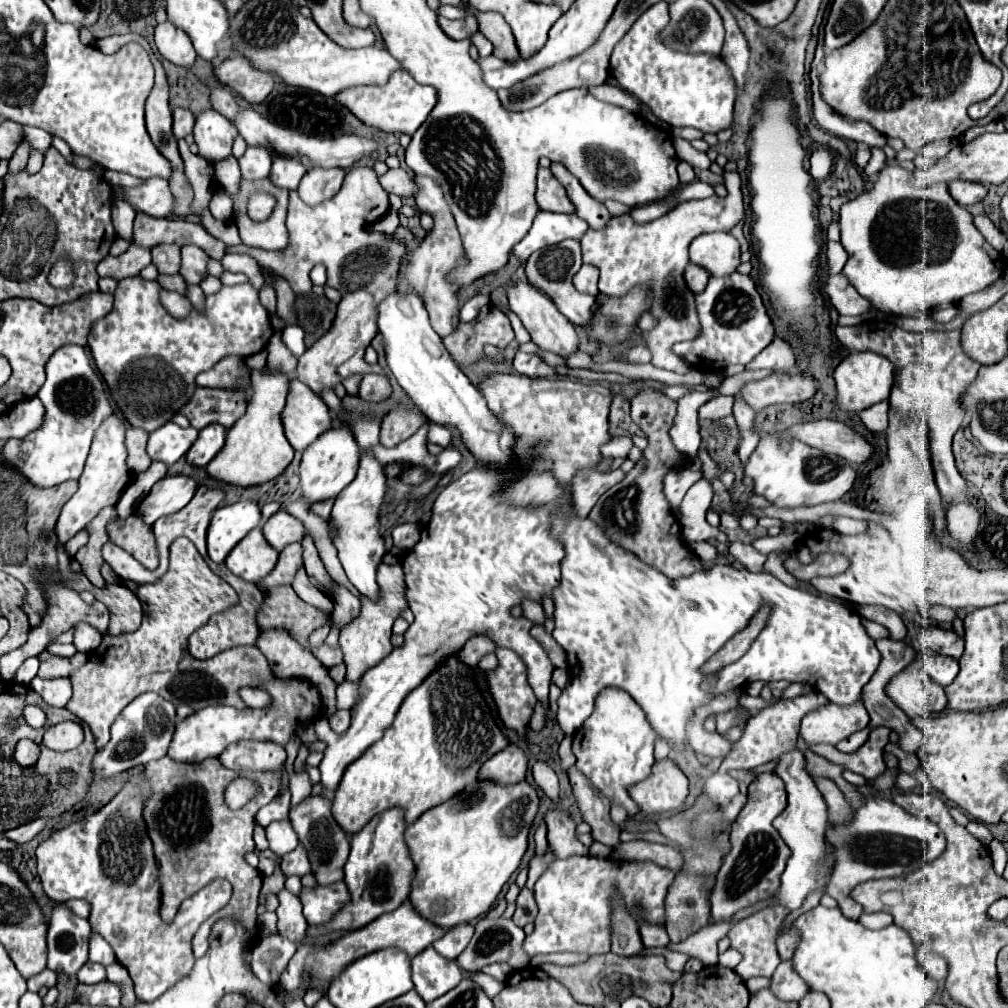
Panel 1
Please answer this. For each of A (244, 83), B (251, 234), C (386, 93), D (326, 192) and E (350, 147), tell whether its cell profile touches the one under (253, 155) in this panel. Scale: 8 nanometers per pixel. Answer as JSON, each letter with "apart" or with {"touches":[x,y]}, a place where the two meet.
{"A":"apart","B":{"touches":[253,180]},"C":"apart","D":"apart","E":{"touches":[262,147]}}

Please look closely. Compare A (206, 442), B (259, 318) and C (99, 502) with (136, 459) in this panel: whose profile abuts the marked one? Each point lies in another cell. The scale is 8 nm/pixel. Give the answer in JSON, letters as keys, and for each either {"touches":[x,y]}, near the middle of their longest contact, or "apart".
{"A":"apart","B":{"touches":[140,428]},"C":{"touches":[126,452]}}

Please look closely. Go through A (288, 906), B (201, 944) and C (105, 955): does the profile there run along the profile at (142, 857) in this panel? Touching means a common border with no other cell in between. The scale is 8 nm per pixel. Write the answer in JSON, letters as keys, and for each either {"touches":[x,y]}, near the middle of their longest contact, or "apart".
{"A":"apart","B":{"touches":[193,936]},"C":{"touches":[107,943]}}

